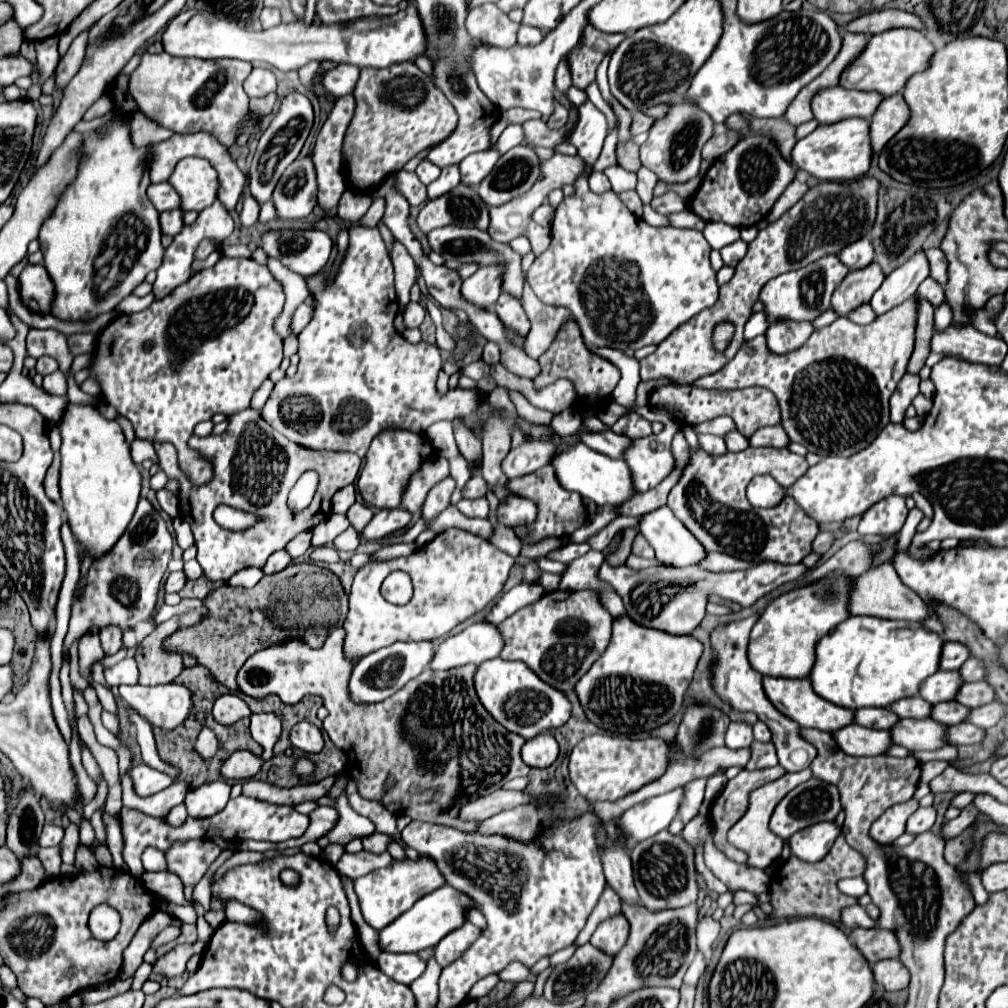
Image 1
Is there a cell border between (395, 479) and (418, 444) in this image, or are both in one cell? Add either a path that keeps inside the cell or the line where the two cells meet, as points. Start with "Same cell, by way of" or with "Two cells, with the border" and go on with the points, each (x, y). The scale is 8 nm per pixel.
Same cell, by way of (398, 467)

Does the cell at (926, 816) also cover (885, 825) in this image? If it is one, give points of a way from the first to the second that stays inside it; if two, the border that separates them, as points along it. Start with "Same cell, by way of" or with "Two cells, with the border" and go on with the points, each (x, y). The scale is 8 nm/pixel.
Two cells, with the border (905, 833), (905, 827), (908, 818), (910, 818), (910, 816), (919, 807)

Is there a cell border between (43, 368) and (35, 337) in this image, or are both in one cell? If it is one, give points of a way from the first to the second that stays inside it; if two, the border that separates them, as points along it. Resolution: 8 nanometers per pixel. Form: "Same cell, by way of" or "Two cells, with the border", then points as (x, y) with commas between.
Two cells, with the border (37, 359), (40, 359), (42, 356), (45, 355), (53, 356), (54, 358), (57, 358), (59, 360), (59, 369)

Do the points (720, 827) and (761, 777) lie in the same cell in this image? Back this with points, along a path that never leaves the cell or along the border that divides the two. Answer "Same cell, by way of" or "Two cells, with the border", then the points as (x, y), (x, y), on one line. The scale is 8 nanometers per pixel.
Same cell, by way of (728, 807)

